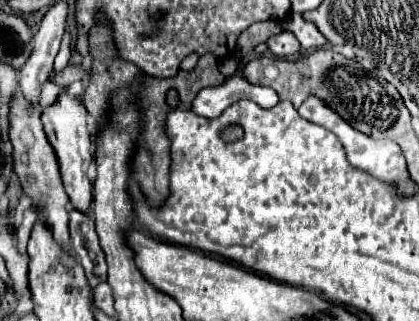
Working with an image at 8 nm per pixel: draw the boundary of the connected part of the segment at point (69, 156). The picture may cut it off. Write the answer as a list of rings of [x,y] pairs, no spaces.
[[[67,88],[59,94],[55,104],[45,108],[43,114],[41,114],[45,134],[47,134],[51,146],[55,148],[55,154],[59,158],[59,170],[61,170],[65,192],[67,192],[73,208],[77,212],[83,212],[83,214],[89,214],[89,208],[91,208],[91,202],[93,202],[93,184],[89,182],[89,174],[87,174],[89,166],[93,162],[91,134],[89,134],[89,128],[87,128],[87,118],[89,118],[87,108],[81,104],[81,100],[71,98],[67,94]]]

